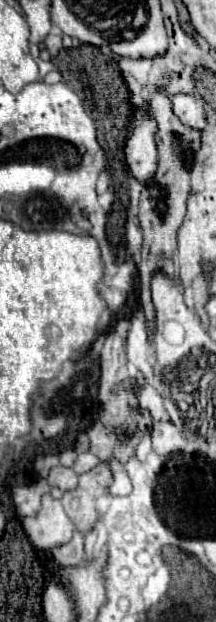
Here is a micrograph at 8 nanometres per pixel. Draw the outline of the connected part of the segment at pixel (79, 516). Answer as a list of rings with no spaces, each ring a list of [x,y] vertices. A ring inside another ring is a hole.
[[[108,460],[94,466],[90,472],[80,476],[80,482],[74,490],[64,492],[62,504],[66,514],[72,518],[76,528],[80,532],[88,532],[96,520],[96,498],[108,492],[108,486],[112,484],[112,470]]]

